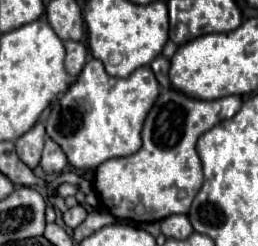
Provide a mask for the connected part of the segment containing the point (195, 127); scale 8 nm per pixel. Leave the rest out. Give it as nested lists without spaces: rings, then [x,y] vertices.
[[[174,89],[160,93],[144,121],[140,151],[130,157],[108,159],[96,169],[94,189],[102,207],[116,217],[136,223],[162,221],[176,213],[188,213],[190,203],[204,181],[196,141],[202,133],[212,129],[212,125],[232,117],[240,109],[240,103],[242,99],[238,95],[198,101]]]

